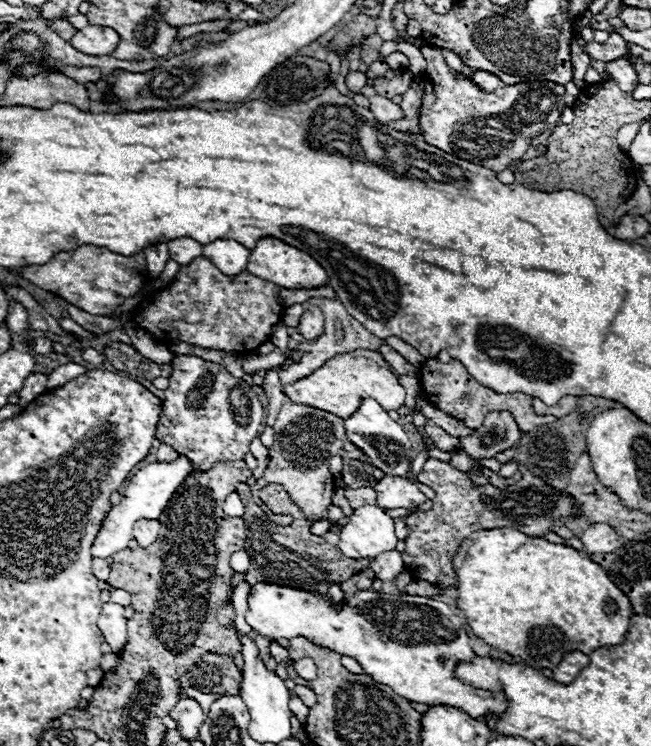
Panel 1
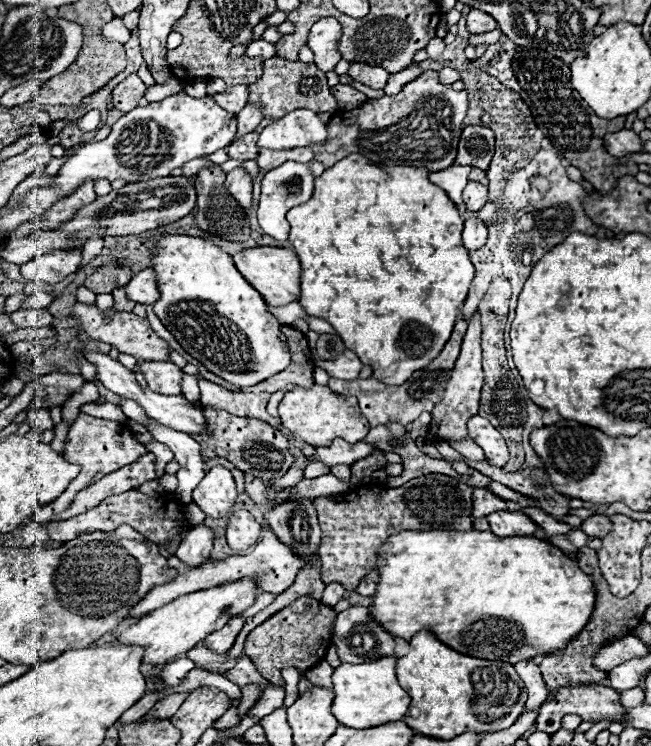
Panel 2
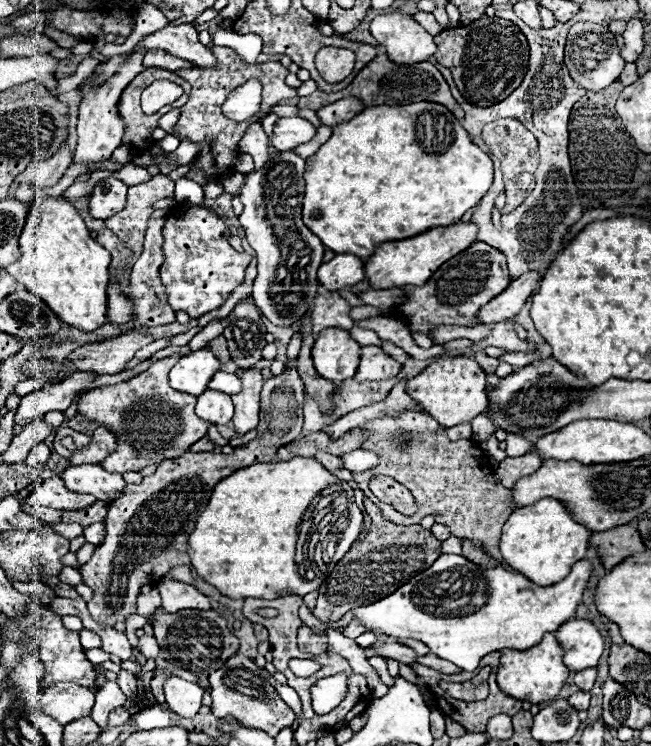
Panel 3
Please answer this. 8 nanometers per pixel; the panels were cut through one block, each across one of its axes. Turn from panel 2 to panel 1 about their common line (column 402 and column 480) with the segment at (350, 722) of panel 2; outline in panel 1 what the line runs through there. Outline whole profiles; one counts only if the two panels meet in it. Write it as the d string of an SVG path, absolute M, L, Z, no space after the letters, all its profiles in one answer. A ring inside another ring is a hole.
M258 582L250 588L248 594L248 612L246 622L262 636L266 638L296 638L304 636L310 642L330 648L332 652L338 652L342 656L352 656L358 660L362 670L372 676L376 682L390 686L398 696L420 702L420 704L446 704L456 706L468 712L474 718L482 718L484 712L504 712L506 700L502 692L486 692L476 690L470 684L462 684L454 678L452 668L458 660L472 660L474 652L470 648L470 638L466 628L460 624L458 616L452 612L452 608L440 600L424 598L424 596L410 596L410 594L384 594L376 592L372 588L368 590L356 590L354 596L348 596L340 606L332 606L326 596L320 596L318 592L298 590L290 586L278 586L268 582ZM438 658L446 658L446 664L442 666Z

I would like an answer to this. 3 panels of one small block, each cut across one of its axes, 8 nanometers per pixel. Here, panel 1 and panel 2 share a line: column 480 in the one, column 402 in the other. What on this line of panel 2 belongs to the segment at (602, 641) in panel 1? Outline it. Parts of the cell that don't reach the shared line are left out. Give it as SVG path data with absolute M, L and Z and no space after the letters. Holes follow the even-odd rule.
M402 530L390 536L378 548L378 584L372 596L370 616L394 638L410 640L420 630L430 630L442 644L460 654L516 664L536 654L562 650L594 610L594 582L574 560L562 554L550 542L512 536L498 538L492 532L456 532L456 530Z

